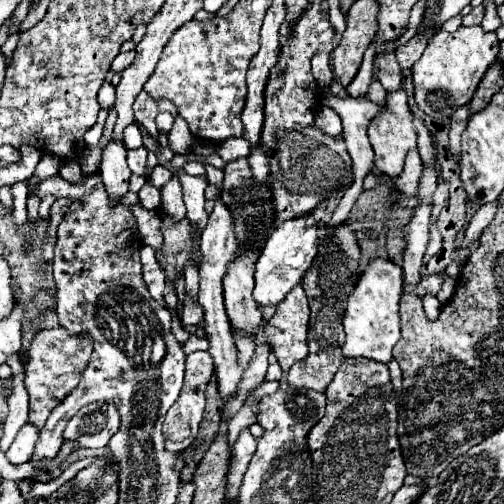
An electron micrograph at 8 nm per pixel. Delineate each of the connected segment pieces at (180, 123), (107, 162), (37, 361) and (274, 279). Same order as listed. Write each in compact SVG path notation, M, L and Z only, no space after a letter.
M177 116L173 130L169 132L169 148L175 154L187 154L193 150L193 146L195 146L195 140L193 140L193 134L189 132L187 122L181 116Z
M109 142L103 148L103 162L101 162L101 178L105 190L109 194L109 202L113 206L121 204L121 198L129 192L129 176L131 170L125 160L125 148L119 142Z
M63 328L59 330L43 330L35 336L31 350L29 350L29 362L27 362L27 378L25 386L29 392L29 422L37 428L43 428L47 416L53 412L55 406L63 402L67 392L79 384L83 368L87 368L87 360L91 356L91 338L75 338L67 336Z
M305 216L291 218L283 226L279 226L269 238L267 244L257 260L257 270L255 270L255 290L253 298L261 306L275 306L279 304L305 276L305 272L311 268L315 256L317 256L317 244L319 244L319 234L317 234L319 224L307 224Z

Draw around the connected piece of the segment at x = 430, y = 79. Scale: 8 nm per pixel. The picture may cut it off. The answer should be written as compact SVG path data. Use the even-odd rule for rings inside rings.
M461 26L457 32L439 30L427 44L423 56L411 68L415 102L429 118L449 118L457 108L461 108L473 98L483 74L497 60L497 56L499 40L495 32L483 32L481 26ZM437 92L447 102L437 102Z

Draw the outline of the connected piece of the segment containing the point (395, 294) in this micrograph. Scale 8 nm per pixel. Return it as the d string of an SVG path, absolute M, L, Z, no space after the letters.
M375 258L369 262L365 272L355 284L355 290L347 298L347 308L343 314L343 326L347 342L343 354L347 358L369 358L387 364L391 360L391 350L401 338L399 332L399 298L403 292L403 270L391 260Z

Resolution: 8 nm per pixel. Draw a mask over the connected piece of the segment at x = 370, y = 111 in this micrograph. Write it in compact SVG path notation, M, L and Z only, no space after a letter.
M327 88L323 90L323 96L321 96L321 104L329 106L331 110L335 110L343 122L343 140L345 140L345 146L347 146L347 152L351 156L351 162L353 162L353 186L345 192L345 198L341 200L339 208L335 210L328 227L336 227L345 222L351 211L351 206L355 204L357 196L363 192L363 180L365 176L369 174L369 168L373 166L373 148L369 144L369 138L367 138L367 126L371 122L371 118L375 118L375 114L379 114L381 106L379 104L373 104L371 100L367 98L337 98L333 96Z

